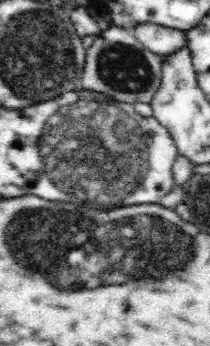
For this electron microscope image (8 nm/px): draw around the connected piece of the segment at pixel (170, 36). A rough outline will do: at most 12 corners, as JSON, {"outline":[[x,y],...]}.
{"outline":[[148,22],[128,30],[146,49],[170,55],[187,45],[181,29]]}

